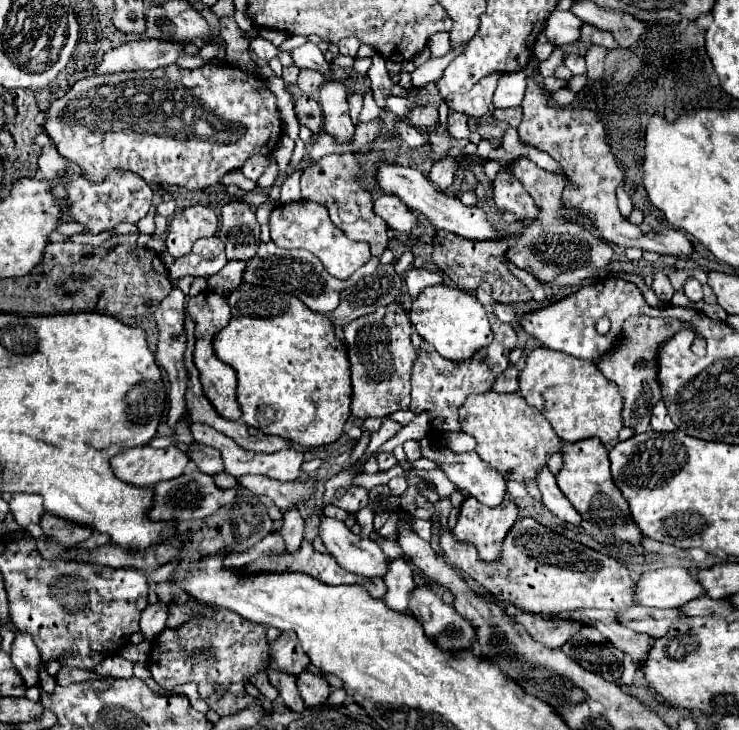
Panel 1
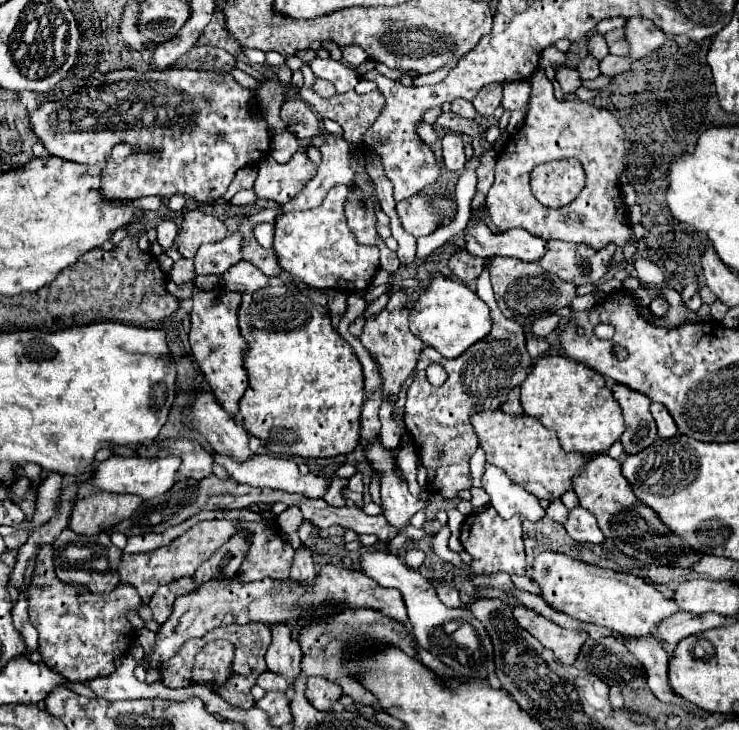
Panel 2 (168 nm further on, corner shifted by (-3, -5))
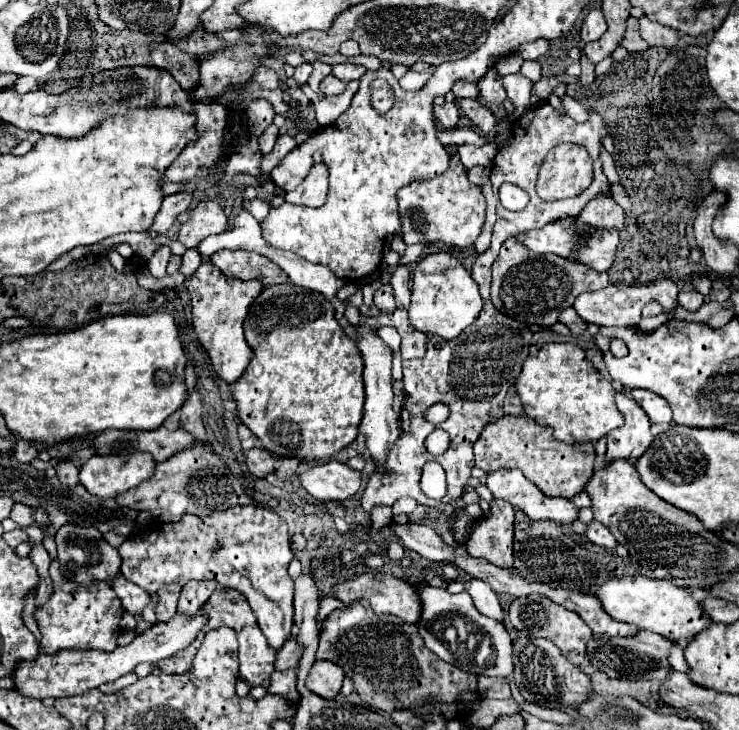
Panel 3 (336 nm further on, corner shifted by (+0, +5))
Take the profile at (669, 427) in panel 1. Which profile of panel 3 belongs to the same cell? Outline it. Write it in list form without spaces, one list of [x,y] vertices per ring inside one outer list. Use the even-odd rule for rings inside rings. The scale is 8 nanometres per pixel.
[[[637,389],[637,391],[631,391],[631,397],[643,407],[643,411],[649,415],[649,419],[653,423],[663,423],[663,425],[669,425],[671,423],[671,407],[667,405],[667,401],[651,391],[643,391],[643,389]]]

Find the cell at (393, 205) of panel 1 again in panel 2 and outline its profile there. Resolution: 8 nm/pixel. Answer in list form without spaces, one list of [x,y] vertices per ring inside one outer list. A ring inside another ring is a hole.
[[[414,195],[396,205],[396,211],[402,219],[402,225],[414,237],[424,237],[434,233],[444,219],[456,215],[456,203],[450,195],[446,197],[426,197]]]

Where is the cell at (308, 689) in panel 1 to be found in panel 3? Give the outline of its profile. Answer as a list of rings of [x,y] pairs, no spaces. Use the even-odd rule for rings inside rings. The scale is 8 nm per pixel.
[[[315,661],[307,675],[307,689],[323,699],[335,699],[341,691],[343,677],[343,669],[333,661]]]

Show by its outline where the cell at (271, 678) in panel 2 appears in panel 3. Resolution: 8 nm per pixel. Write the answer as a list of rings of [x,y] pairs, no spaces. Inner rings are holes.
[[[291,637],[287,641],[287,645],[283,645],[277,655],[275,655],[275,669],[277,671],[287,671],[287,669],[297,669],[297,661],[299,661],[299,653],[301,647],[295,641],[295,637]]]

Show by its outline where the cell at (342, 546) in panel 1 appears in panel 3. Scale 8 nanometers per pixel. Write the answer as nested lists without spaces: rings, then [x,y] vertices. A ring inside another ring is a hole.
[[[417,583],[415,591],[421,599],[421,619],[417,623],[417,629],[425,645],[435,655],[439,655],[443,661],[451,665],[459,665],[459,669],[467,673],[487,675],[487,677],[511,675],[511,669],[513,669],[511,653],[513,651],[511,651],[511,637],[505,625],[479,613],[467,591],[453,595],[447,589],[433,587],[427,583]],[[449,631],[455,631],[453,641],[449,641]]]

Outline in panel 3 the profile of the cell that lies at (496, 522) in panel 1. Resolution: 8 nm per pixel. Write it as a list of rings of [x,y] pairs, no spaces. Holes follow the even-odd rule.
[[[499,499],[489,505],[491,511],[471,525],[465,549],[471,557],[487,559],[497,567],[513,567],[513,507]]]

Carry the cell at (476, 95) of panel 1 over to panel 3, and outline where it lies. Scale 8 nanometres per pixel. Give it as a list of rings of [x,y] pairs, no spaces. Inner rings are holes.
[[[493,67],[489,69],[479,81],[477,81],[477,87],[479,87],[479,99],[487,105],[501,105],[505,101],[505,89],[503,89],[503,81],[501,81],[501,75],[499,71]]]

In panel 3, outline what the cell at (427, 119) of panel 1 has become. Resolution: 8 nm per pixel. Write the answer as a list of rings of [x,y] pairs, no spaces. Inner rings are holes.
[[[461,99],[461,101],[457,101],[457,105],[463,111],[463,115],[471,121],[471,125],[477,127],[481,133],[493,131],[495,117],[485,105],[481,105],[479,101],[471,101],[471,99]]]

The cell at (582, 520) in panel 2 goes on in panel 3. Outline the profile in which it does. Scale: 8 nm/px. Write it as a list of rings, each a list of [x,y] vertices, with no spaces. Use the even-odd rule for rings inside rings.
[[[591,521],[591,523],[587,523],[587,529],[585,529],[585,537],[591,541],[591,543],[595,543],[595,545],[601,545],[601,547],[609,547],[609,549],[613,549],[615,547],[615,537],[607,531],[607,527],[603,525],[603,523],[599,523],[599,521]]]

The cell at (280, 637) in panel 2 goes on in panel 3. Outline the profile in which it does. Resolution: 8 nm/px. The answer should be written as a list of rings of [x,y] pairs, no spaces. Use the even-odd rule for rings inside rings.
[[[261,505],[231,507],[211,515],[185,515],[175,523],[149,527],[145,537],[131,537],[119,547],[123,577],[147,593],[161,585],[185,585],[191,579],[217,579],[221,587],[241,591],[273,649],[281,649],[293,629],[293,579],[287,567],[293,559],[287,523]]]

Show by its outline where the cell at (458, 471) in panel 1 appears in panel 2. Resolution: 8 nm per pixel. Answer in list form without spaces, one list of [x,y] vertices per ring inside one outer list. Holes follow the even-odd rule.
[[[486,465],[482,485],[484,491],[490,495],[492,507],[502,519],[520,515],[528,521],[540,521],[542,517],[546,517],[546,509],[540,505],[540,499],[530,495],[518,483],[512,483],[512,479],[502,469]]]

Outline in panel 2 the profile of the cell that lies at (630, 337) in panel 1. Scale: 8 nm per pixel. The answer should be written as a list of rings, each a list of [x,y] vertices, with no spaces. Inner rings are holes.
[[[614,385],[614,399],[620,403],[626,431],[620,437],[626,455],[634,455],[656,441],[656,423],[650,415],[650,399],[624,385]]]

